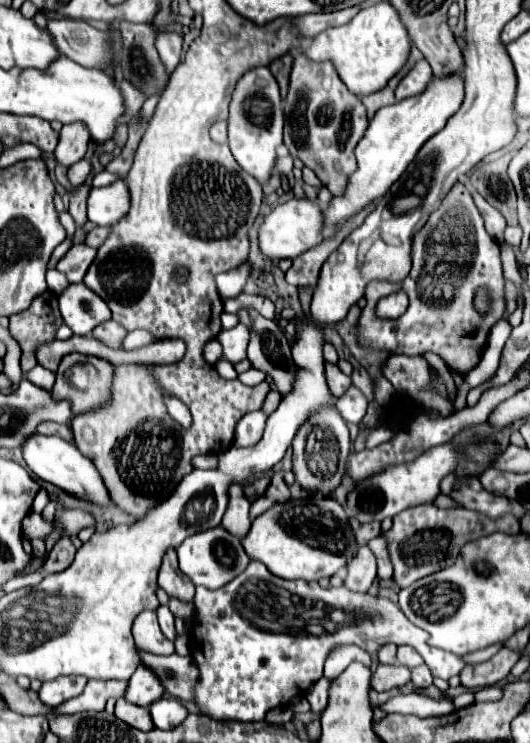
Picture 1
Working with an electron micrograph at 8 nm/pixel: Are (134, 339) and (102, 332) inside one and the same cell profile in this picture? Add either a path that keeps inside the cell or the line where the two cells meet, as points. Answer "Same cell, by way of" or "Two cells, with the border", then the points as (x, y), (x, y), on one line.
Two cells, with the border (120, 348), (121, 341), (126, 337), (127, 331)

